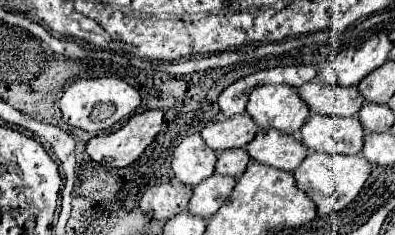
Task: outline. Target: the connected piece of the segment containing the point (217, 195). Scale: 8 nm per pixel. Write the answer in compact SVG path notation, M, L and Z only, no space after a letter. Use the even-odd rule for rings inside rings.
M211 175L203 183L193 189L193 197L189 201L189 213L209 219L231 195L235 187L235 179L223 175Z

